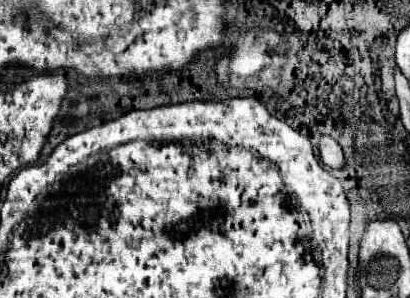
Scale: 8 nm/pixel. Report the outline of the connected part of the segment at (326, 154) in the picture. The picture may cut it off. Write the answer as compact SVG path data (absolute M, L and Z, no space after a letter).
M323 136L323 138L321 138L319 150L321 150L321 160L323 160L329 168L335 168L335 170L345 168L343 150L341 150L341 146L339 146L331 136Z

